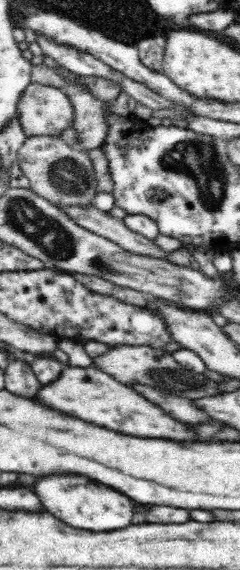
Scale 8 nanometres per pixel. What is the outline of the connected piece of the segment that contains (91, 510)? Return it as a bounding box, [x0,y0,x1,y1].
[33,474,134,532]

